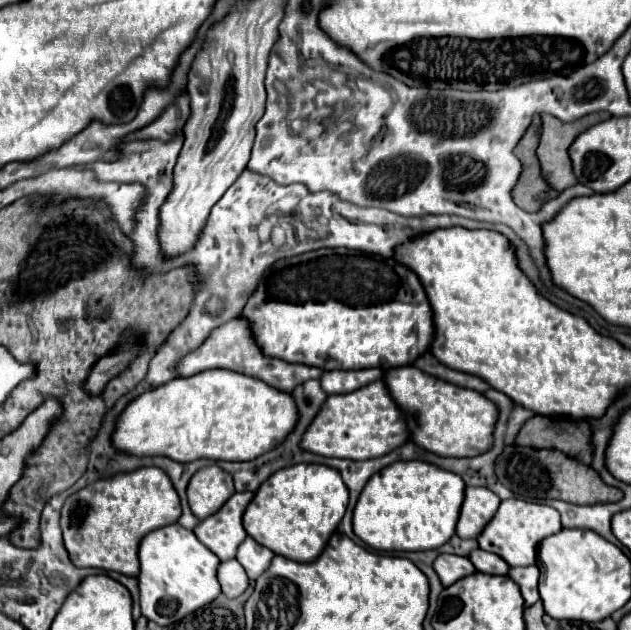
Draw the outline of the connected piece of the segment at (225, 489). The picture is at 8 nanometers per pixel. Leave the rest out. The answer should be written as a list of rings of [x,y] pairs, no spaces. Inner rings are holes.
[[[205,466],[195,472],[187,484],[187,498],[193,514],[199,520],[215,514],[235,492],[231,474],[219,466]]]

